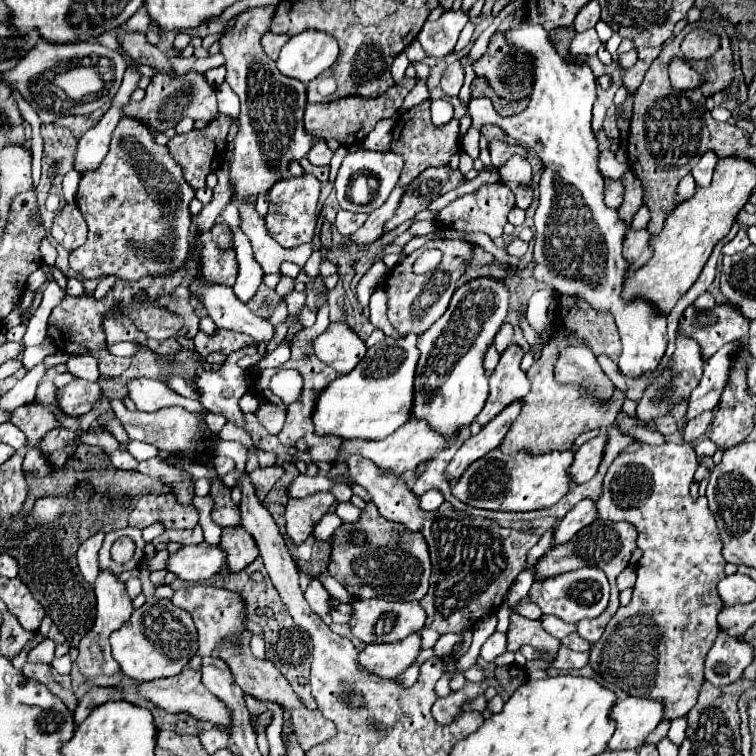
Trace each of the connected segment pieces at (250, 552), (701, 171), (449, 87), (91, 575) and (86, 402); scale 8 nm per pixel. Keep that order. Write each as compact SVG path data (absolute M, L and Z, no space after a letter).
M242 526L224 528L220 546L222 550L226 550L226 568L234 574L244 570L248 564L252 564L258 558L256 542Z
M706 152L706 154L698 160L698 164L692 168L692 176L694 176L694 180L696 180L696 186L702 186L702 188L704 188L704 186L710 186L712 170L714 170L716 162L718 162L718 158L716 158L714 152Z
M456 60L442 74L442 90L444 90L444 94L458 96L458 92L462 88L462 80L464 80L464 68L462 68L460 60Z
M94 534L86 542L82 542L78 548L78 566L88 584L94 584L94 580L98 578L98 570L100 570L98 550L102 546L102 540L104 540L104 534Z
M74 380L64 388L56 390L58 408L62 414L70 418L80 418L82 414L86 414L100 396L100 386L86 380Z

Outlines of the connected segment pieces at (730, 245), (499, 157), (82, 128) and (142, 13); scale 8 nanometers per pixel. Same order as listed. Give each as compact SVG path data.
M740 228L738 234L724 244L722 248L722 254L738 254L742 250L746 250L750 246L750 240L748 240L748 234L746 234L746 228Z
M492 140L488 145L492 164L500 168L508 160L508 154L520 154L527 157L527 149L520 144L508 145L504 140Z
M94 112L90 118L86 118L86 116L68 116L68 118L56 120L53 124L70 128L74 132L74 136L80 138L88 128L92 128L92 126L98 124L98 118L96 118L96 112Z
M140 8L126 24L122 24L124 26L124 30L128 30L128 32L146 32L148 30L148 26L150 26L150 18L148 18L148 14L146 14L146 10L144 8Z

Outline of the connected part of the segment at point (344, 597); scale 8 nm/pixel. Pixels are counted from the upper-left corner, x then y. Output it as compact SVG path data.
M324 570L319 577L319 581L324 588L329 592L331 596L334 596L344 604L352 604L356 599L340 584L335 580L329 573L328 570Z

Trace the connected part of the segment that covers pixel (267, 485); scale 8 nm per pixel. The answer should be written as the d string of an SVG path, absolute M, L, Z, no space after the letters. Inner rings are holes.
M270 466L270 468L256 468L254 472L250 472L250 482L258 494L260 500L264 500L264 496L272 490L274 482L284 474L284 470L280 466Z

